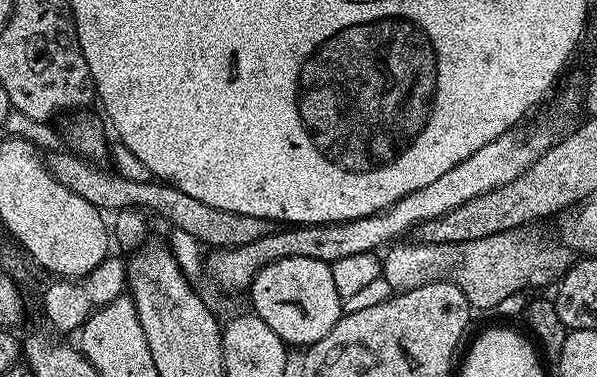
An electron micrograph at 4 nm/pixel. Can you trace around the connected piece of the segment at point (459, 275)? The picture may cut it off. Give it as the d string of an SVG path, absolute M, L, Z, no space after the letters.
M522 228L505 230L477 241L461 243L397 243L384 252L381 277L395 293L425 284L452 281L465 293L474 310L493 309L525 289L552 286L573 262L572 252L564 244L561 246L533 237L529 232Z

